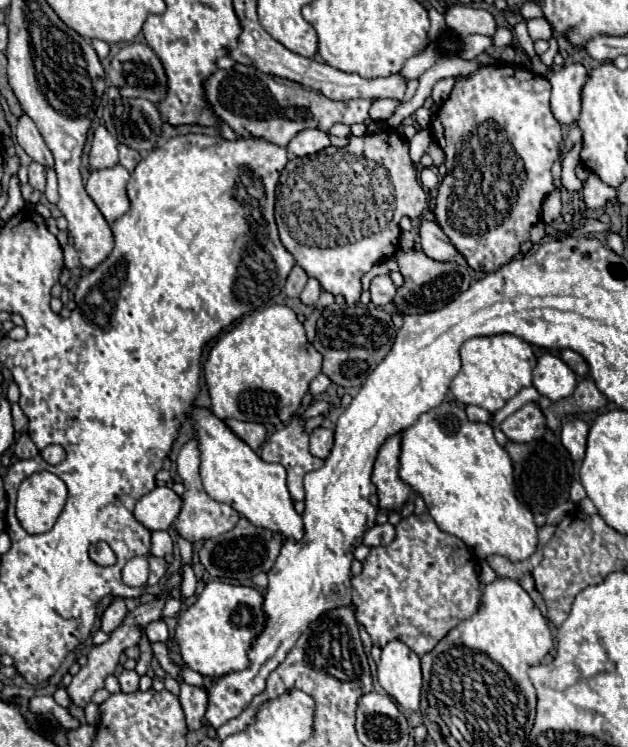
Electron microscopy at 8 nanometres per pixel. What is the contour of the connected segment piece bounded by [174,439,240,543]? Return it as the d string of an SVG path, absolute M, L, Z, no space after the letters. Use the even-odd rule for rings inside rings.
M194 439L188 441L182 447L182 451L178 453L176 465L178 465L178 475L182 479L182 485L186 487L184 505L182 505L182 511L180 511L180 515L178 515L176 523L174 523L178 535L188 539L190 543L196 543L196 541L204 541L204 539L214 539L216 535L222 535L224 531L230 531L238 523L240 513L236 509L232 509L230 505L226 505L226 503L218 503L218 501L210 499L206 495L206 491L202 489L202 481L200 481L200 475L198 475L200 451L198 451L198 443Z

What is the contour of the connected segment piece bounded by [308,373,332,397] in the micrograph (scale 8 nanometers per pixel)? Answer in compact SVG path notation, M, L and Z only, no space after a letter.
M320 373L312 383L310 383L310 387L308 387L308 391L314 395L314 397L318 397L318 395L322 395L328 387L330 387L330 379L324 375L324 373Z

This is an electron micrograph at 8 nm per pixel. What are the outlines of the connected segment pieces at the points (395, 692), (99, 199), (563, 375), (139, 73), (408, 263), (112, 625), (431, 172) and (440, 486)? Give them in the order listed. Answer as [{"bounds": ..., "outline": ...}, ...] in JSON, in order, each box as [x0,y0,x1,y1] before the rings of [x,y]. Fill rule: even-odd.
[{"bounds":[378,641,422,713],"outline":[[[390,641],[386,647],[382,647],[378,683],[392,699],[398,701],[404,711],[416,713],[422,689],[420,657],[402,641]]]},{"bounds":[86,165,130,223],"outline":[[[116,165],[110,169],[92,171],[86,181],[88,195],[108,223],[114,223],[118,217],[130,211],[130,201],[126,195],[128,179],[130,173],[122,165]]]},{"bounds":[534,353,576,401],"outline":[[[546,353],[538,359],[534,369],[534,387],[550,401],[568,397],[576,387],[576,373],[554,353]]]},{"bounds":[108,43,168,105],"outline":[[[132,43],[132,45],[120,49],[118,55],[110,63],[108,77],[110,77],[112,85],[118,87],[120,95],[128,97],[128,99],[140,97],[140,99],[148,99],[148,101],[160,105],[168,93],[168,77],[162,67],[162,61],[146,43]]]},{"bounds":[392,249,472,315],"outline":[[[398,249],[392,259],[398,263],[398,269],[404,277],[404,285],[396,289],[396,299],[394,299],[396,311],[402,315],[436,311],[440,307],[448,305],[450,301],[454,301],[472,283],[470,267],[462,261],[460,263],[454,259],[452,261],[436,261],[416,249]]]},{"bounds":[100,597,126,633],"outline":[[[116,597],[108,607],[106,607],[106,611],[102,613],[102,625],[100,625],[100,629],[104,631],[104,633],[112,633],[122,621],[124,621],[124,617],[126,617],[126,605],[124,605],[124,599],[120,599],[120,597]]]},{"bounds":[419,168,440,190],"outline":[[[424,168],[419,173],[419,180],[423,186],[430,190],[437,188],[440,184],[437,171],[434,168]]]},{"bounds":[398,401,538,561],"outline":[[[442,401],[440,405],[432,407],[432,411],[420,415],[412,427],[406,427],[398,435],[402,437],[398,475],[424,499],[428,513],[442,531],[462,539],[478,559],[486,559],[488,555],[504,555],[510,561],[522,561],[536,551],[538,527],[534,525],[532,513],[524,509],[514,495],[510,457],[494,439],[492,427],[488,423],[470,421],[462,405]]]}]

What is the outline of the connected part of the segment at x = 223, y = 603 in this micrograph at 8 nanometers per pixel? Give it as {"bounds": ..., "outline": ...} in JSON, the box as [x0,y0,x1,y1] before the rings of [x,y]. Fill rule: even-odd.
{"bounds":[174,581,264,677],"outline":[[[212,581],[186,611],[178,615],[174,643],[182,661],[204,677],[220,677],[250,665],[248,649],[264,627],[262,595],[252,587]]]}

